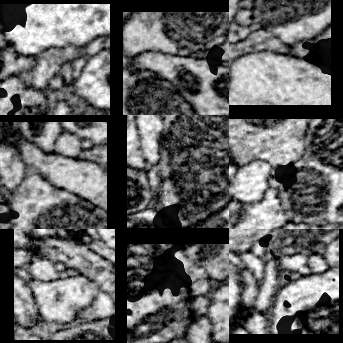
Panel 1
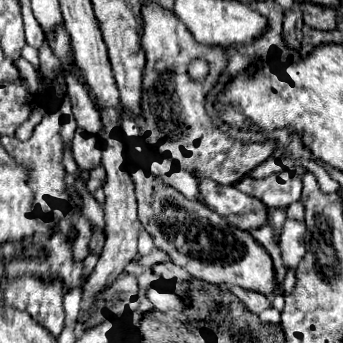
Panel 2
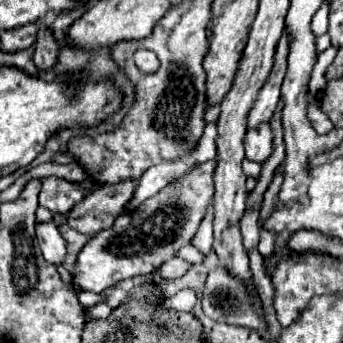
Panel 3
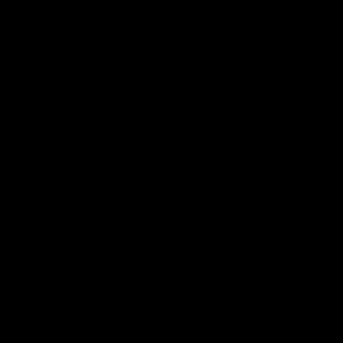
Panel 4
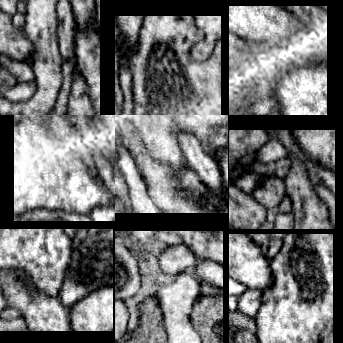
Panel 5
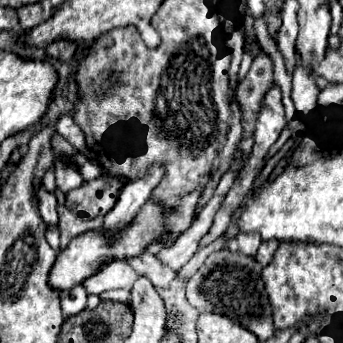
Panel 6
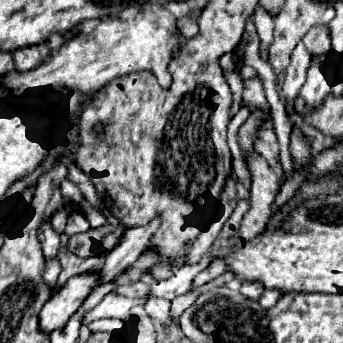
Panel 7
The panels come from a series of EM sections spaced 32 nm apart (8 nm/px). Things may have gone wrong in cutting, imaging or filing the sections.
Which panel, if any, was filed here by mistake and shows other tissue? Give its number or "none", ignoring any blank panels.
1

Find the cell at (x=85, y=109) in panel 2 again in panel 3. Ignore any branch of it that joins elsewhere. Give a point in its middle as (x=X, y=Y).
(x=267, y=102)

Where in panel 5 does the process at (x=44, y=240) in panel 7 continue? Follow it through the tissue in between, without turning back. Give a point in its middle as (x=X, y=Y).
(x=284, y=223)

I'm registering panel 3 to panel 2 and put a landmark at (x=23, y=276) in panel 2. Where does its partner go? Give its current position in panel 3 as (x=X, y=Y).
(x=315, y=261)

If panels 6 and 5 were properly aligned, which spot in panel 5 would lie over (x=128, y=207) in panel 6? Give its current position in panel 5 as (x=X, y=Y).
(x=211, y=184)

